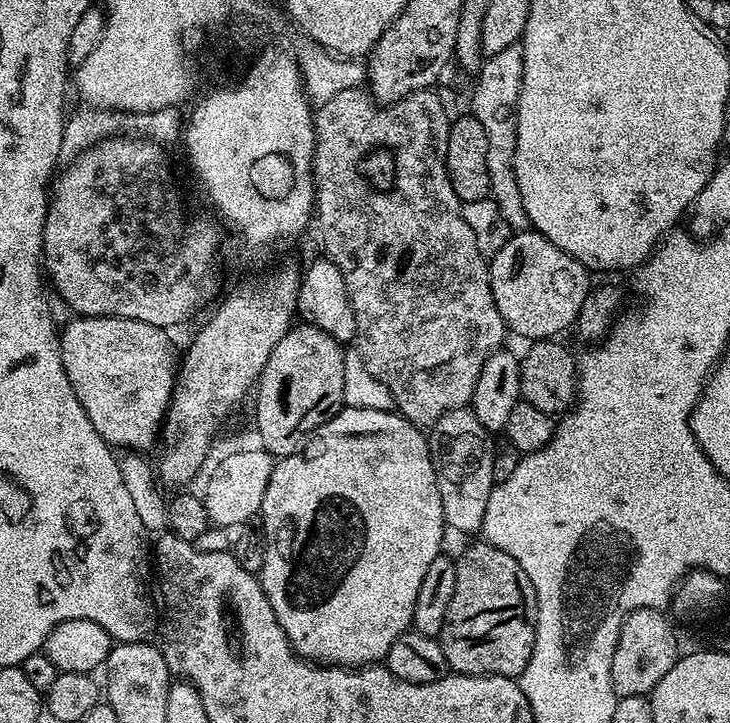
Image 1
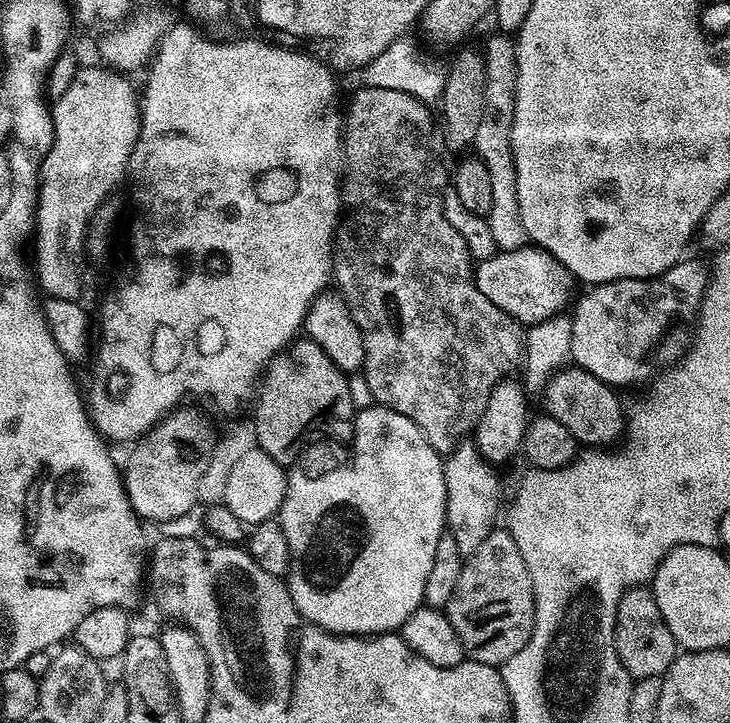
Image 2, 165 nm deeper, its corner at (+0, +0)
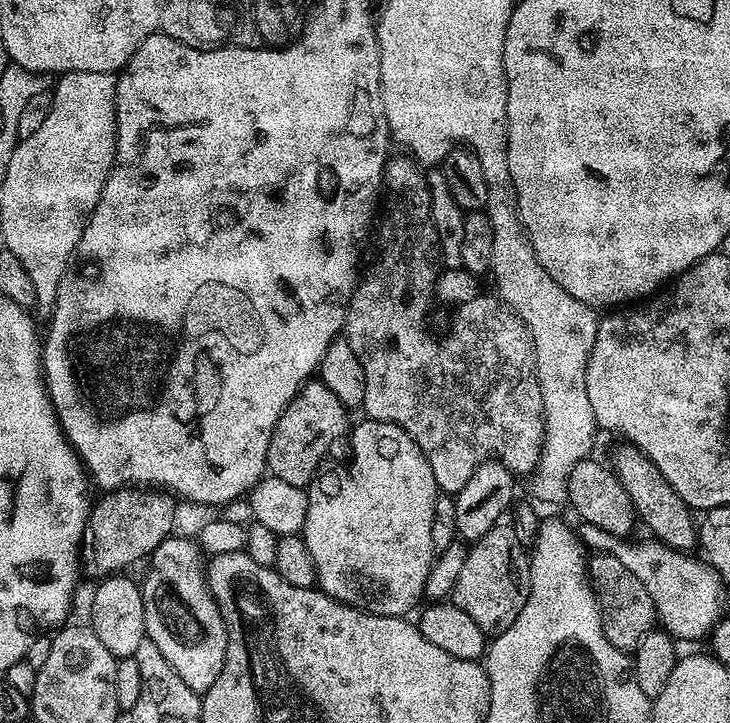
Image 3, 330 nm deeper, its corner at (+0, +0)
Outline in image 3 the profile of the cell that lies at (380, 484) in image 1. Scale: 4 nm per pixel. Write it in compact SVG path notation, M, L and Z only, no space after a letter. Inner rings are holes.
M367 419L361 425L351 429L351 436L352 465L345 472L327 472L327 470L317 472L307 489L308 505L306 506L306 522L302 533L306 542L306 550L310 550L310 558L314 560L317 585L320 591L330 598L360 608L363 612L373 612L379 616L407 617L408 611L412 607L415 609L421 603L419 600L422 600L424 596L426 578L430 574L434 559L434 549L430 538L430 526L434 522L434 502L438 495L434 470L430 470L430 462L426 462L426 454L422 454L422 450L414 442L414 438L410 438L410 434L406 434L406 430L402 430L396 424Z

